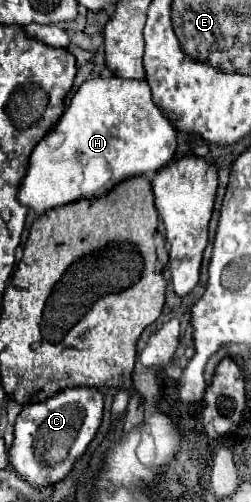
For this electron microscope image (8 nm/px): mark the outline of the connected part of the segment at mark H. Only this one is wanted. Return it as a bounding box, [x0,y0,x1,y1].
[18,80,176,216]

